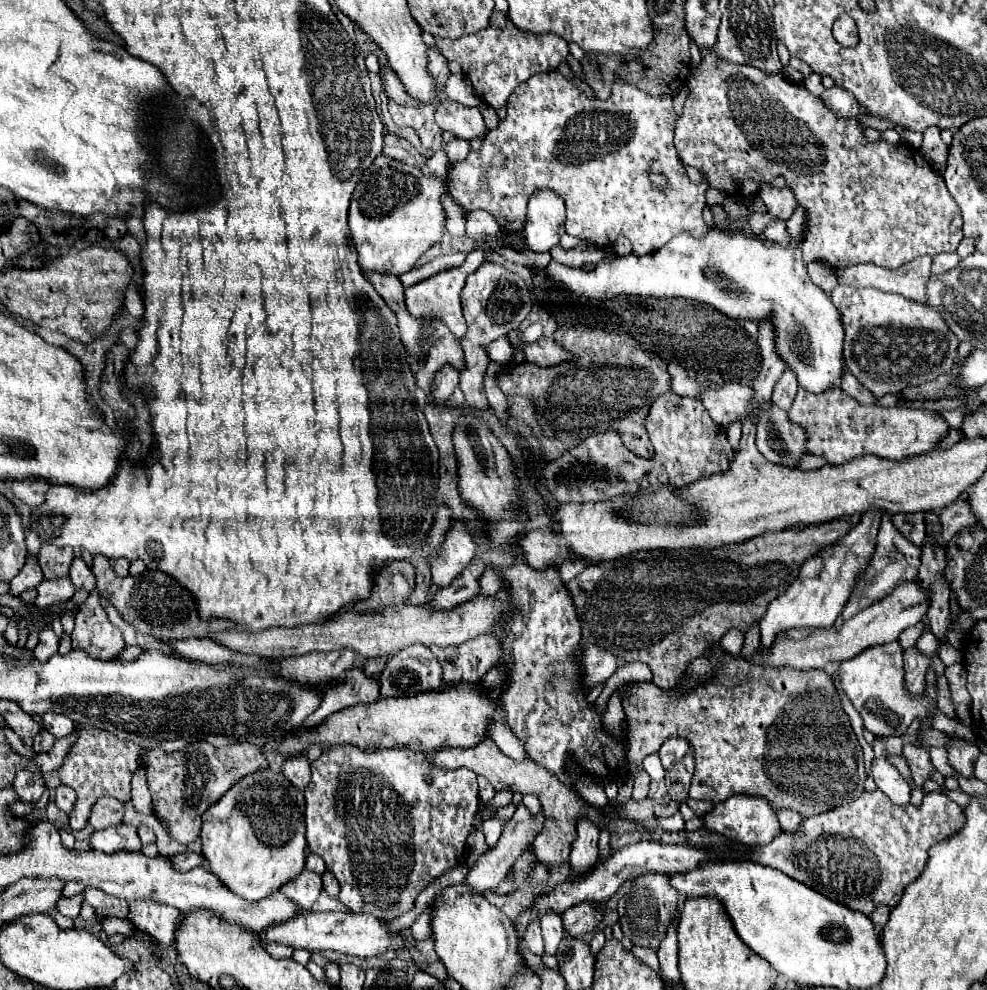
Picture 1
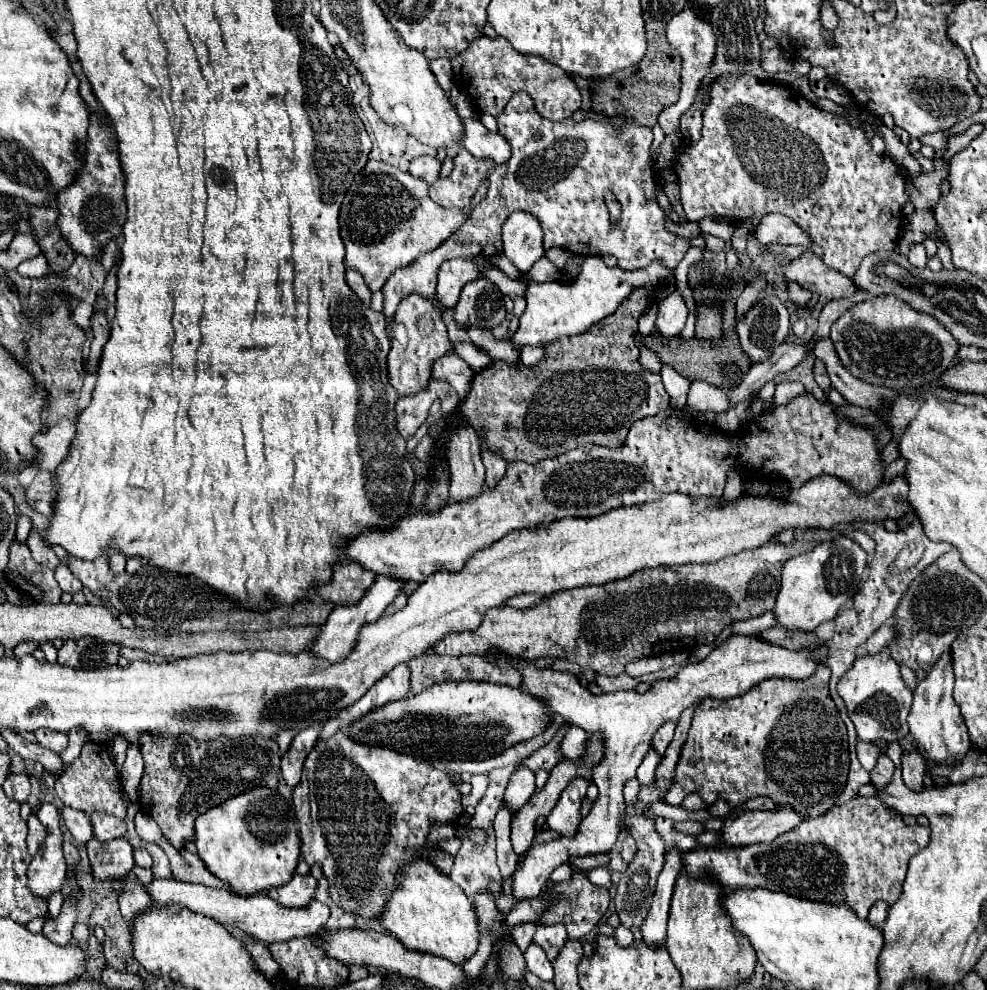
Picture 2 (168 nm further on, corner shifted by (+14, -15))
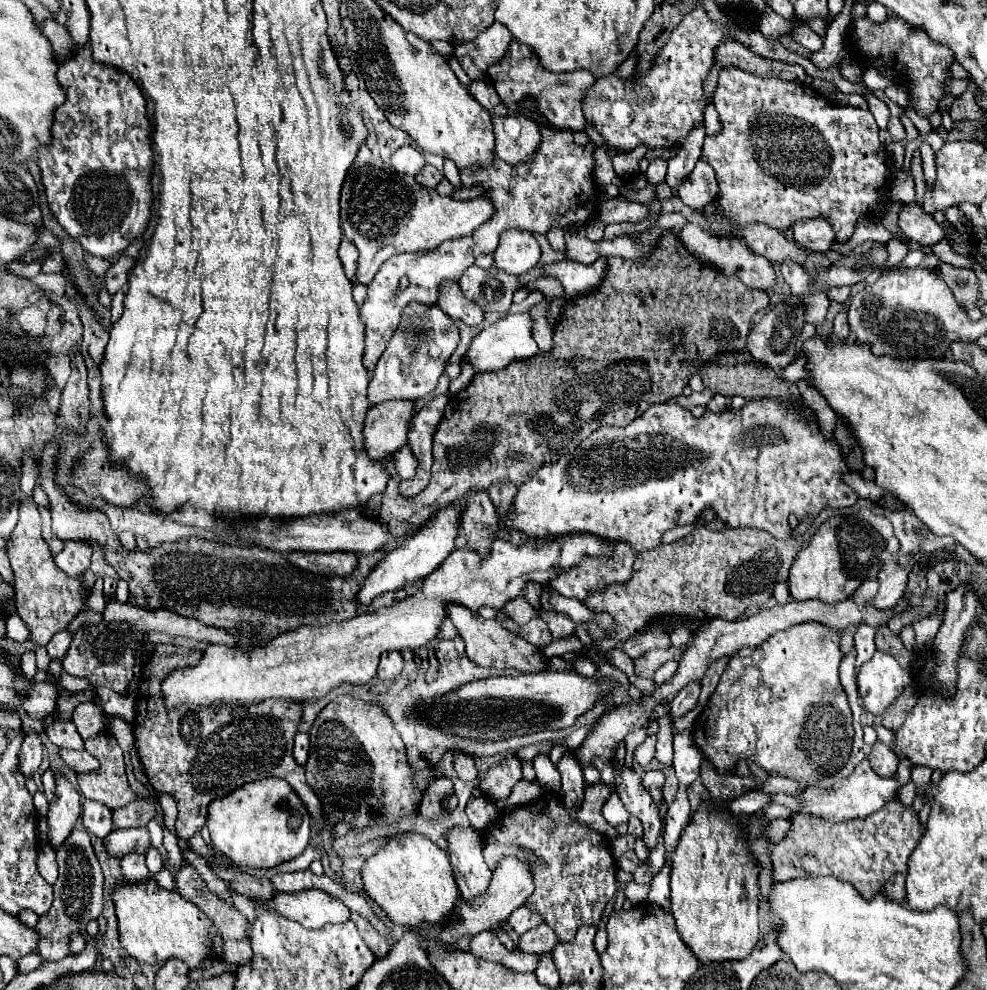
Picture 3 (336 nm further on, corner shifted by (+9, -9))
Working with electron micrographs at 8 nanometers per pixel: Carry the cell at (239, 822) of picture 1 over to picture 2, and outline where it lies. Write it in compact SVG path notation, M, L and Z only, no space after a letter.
M254 789L244 795L236 795L234 799L228 799L228 803L212 807L204 815L200 815L200 819L196 819L196 847L206 867L218 879L230 883L232 891L236 893L252 895L258 891L266 891L270 887L280 887L292 879L296 865L300 861L300 835L296 829L294 809L274 789Z

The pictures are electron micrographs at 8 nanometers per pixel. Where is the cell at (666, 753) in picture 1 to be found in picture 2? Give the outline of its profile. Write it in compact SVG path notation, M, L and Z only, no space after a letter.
M664 723L664 725L658 727L658 731L656 731L654 739L652 739L652 747L654 747L660 755L666 753L666 747L670 745L670 741L672 741L672 737L674 737L674 727L676 727L676 723Z

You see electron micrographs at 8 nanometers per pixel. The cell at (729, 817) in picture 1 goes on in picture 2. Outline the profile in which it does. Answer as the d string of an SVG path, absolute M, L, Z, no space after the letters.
M780 807L776 811L742 811L736 817L728 817L722 829L722 843L728 847L772 843L778 835L792 831L802 821L792 807Z

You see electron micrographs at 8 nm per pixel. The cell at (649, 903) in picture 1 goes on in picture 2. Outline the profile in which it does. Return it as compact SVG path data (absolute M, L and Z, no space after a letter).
M644 815L626 817L626 831L636 839L638 851L636 851L632 863L628 865L626 873L622 875L620 883L618 883L614 905L616 905L616 911L620 915L622 925L630 929L632 925L640 927L644 917L646 917L646 911L650 907L650 901L652 901L652 895L654 895L654 889L656 889L656 877L658 877L658 873L662 871L662 865L664 865L666 843L660 837L660 833L656 831L652 817L644 817Z

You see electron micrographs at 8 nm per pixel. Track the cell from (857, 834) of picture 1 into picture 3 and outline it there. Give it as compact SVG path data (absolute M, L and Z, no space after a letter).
M899 797L887 801L877 813L861 821L843 821L827 825L825 821L805 815L791 817L791 829L769 851L773 881L789 881L797 877L837 877L855 885L861 897L873 899L883 891L885 883L897 875L907 875L907 861L925 833L925 825L913 807L905 807Z

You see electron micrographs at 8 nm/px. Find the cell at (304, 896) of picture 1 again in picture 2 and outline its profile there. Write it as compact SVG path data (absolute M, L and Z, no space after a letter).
M294 873L294 877L284 887L274 887L268 891L268 895L284 907L304 907L312 901L316 887L318 881L312 875Z

